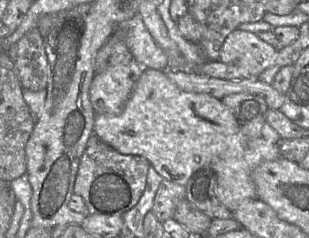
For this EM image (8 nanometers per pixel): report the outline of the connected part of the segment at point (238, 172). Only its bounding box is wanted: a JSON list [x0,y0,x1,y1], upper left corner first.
[93,68,281,212]

